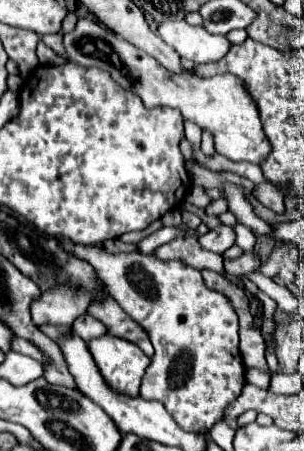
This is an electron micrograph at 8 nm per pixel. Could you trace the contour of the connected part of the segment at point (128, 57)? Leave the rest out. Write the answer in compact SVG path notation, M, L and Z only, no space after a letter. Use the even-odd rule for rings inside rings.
M89 18L79 20L75 30L63 36L63 44L69 58L75 64L93 66L93 68L101 68L109 72L109 76L119 86L139 94L145 106L175 108L183 114L185 120L195 122L203 132L211 132L215 150L221 156L233 162L245 160L245 162L255 162L255 164L267 158L271 148L261 128L257 102L241 78L235 78L233 74L219 74L219 76L203 78L203 76L197 76L195 70L171 72L149 54L143 54L143 50L119 38L101 22L89 20Z

